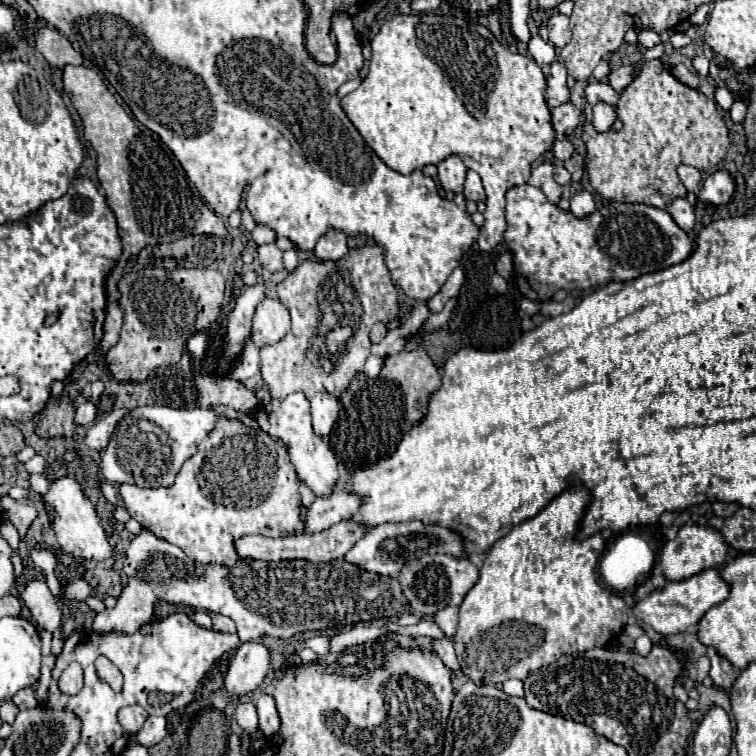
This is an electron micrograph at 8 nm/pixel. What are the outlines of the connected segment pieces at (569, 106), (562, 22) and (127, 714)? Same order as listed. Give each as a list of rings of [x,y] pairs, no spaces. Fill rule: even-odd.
[[[565,103],[551,109],[551,115],[553,115],[553,129],[557,133],[557,139],[567,139],[581,123],[581,111],[573,103]]]
[[[555,13],[547,21],[547,31],[549,31],[549,41],[555,45],[555,49],[563,49],[571,41],[571,29],[569,29],[569,17]]]
[[[129,705],[129,707],[123,707],[119,713],[117,713],[117,721],[121,723],[121,727],[127,731],[127,733],[137,733],[141,729],[141,725],[145,723],[147,719],[147,711],[139,705]]]

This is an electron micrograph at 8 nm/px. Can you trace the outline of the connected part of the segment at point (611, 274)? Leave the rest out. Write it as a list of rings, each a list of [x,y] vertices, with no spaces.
[[[519,185],[507,191],[507,231],[503,241],[513,251],[515,279],[517,287],[525,297],[547,299],[547,293],[557,289],[589,289],[595,285],[607,285],[609,281],[631,281],[647,273],[655,273],[685,261],[693,251],[693,239],[673,221],[673,217],[657,207],[631,205],[631,203],[611,203],[607,213],[595,211],[587,219],[577,219],[571,213],[563,213],[557,205],[549,203],[541,189],[531,185]]]

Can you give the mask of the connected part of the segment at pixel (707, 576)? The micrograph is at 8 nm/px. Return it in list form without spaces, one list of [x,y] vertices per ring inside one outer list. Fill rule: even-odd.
[[[705,569],[685,581],[669,581],[663,589],[653,591],[647,599],[637,601],[633,611],[639,619],[643,619],[645,625],[649,625],[651,629],[655,629],[661,635],[675,635],[675,633],[683,633],[687,627],[697,625],[701,621],[701,617],[713,607],[719,605],[727,599],[729,595],[729,583],[721,577],[719,569]]]

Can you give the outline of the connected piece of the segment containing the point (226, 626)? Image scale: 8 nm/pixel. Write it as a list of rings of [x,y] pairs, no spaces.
[[[213,613],[211,619],[213,619],[213,629],[215,629],[215,631],[221,631],[221,633],[235,633],[235,623],[233,623],[229,617],[219,615],[219,613]]]

